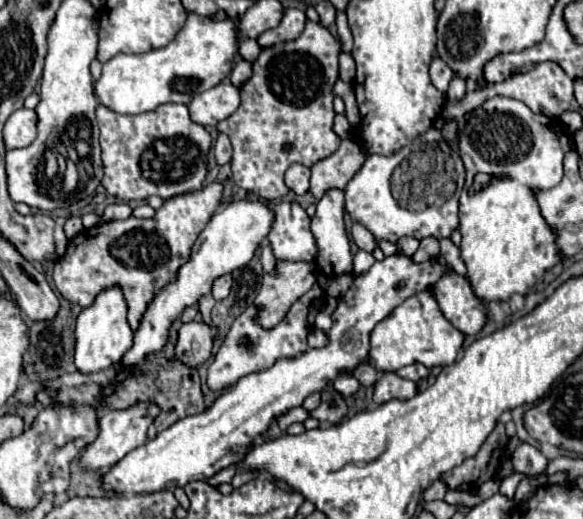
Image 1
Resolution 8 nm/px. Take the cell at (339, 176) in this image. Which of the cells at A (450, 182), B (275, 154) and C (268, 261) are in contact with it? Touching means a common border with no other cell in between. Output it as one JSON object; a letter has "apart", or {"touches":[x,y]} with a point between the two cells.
{"A":{"touches":[356,171]},"B":{"touches":[329,154]},"C":"apart"}

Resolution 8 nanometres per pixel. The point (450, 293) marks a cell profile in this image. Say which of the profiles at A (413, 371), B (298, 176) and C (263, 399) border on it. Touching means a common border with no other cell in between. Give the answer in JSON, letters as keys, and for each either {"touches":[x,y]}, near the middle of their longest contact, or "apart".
{"A":"apart","B":"apart","C":{"touches":[437,278]}}

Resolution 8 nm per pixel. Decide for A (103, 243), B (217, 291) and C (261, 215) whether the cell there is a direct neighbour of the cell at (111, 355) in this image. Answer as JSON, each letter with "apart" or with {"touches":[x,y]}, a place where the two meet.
{"A":{"touches":[124,302]},"B":"apart","C":{"touches":[128,349]}}

